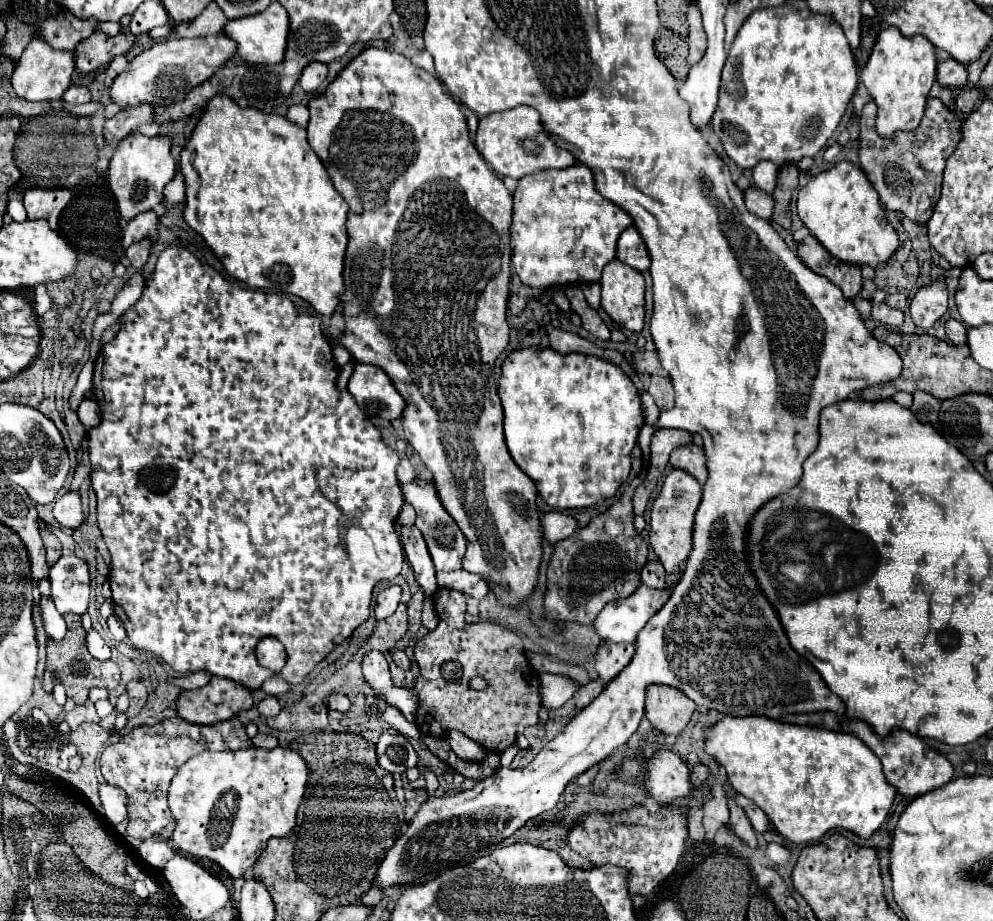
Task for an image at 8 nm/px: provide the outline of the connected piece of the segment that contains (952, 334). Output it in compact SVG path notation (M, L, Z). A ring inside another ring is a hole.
M949 318L947 324L945 324L945 332L947 332L947 338L955 344L967 344L967 328L963 326L963 322L955 320L955 318Z

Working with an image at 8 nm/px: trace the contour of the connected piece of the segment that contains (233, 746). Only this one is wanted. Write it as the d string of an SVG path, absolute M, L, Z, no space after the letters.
M179 716L157 722L155 726L137 726L119 742L105 748L101 754L101 774L109 784L123 788L129 796L129 826L127 832L133 838L149 838L151 834L169 836L175 826L175 818L169 816L167 792L171 778L191 756L197 756L205 750L241 750L253 746L251 738L245 732L245 726L239 718L217 722L211 726L199 726L185 722Z

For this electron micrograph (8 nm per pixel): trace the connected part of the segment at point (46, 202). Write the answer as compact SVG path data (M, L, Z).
M31 188L23 194L23 204L27 210L29 220L45 218L53 230L59 228L59 214L73 198L71 190L43 190L43 188Z

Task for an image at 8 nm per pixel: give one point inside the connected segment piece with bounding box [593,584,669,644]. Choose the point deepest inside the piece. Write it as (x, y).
(621, 621)

